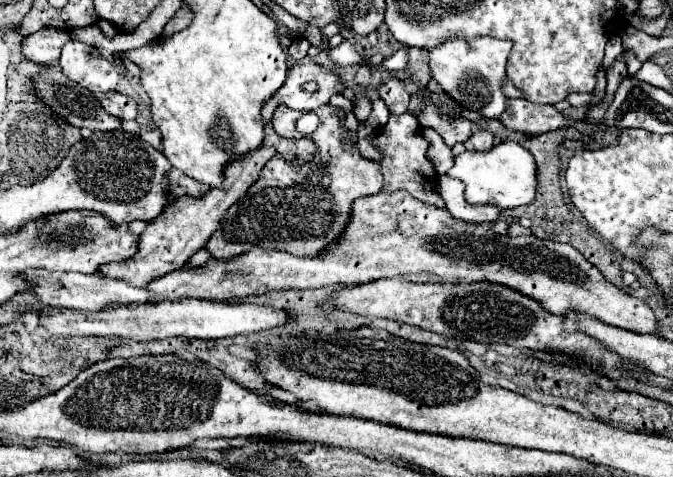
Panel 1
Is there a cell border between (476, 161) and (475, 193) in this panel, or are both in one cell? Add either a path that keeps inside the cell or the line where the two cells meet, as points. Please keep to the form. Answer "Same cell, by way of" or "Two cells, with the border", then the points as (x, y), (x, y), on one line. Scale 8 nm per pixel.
Same cell, by way of (471, 176)

